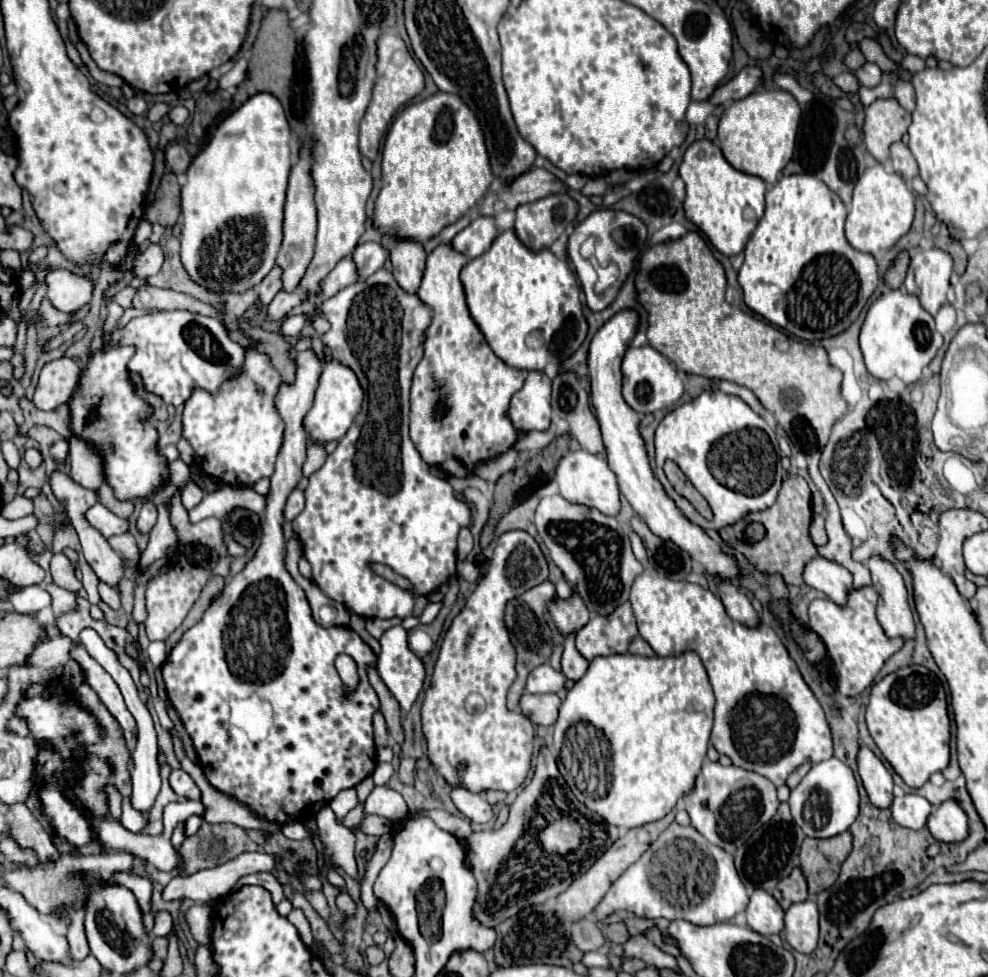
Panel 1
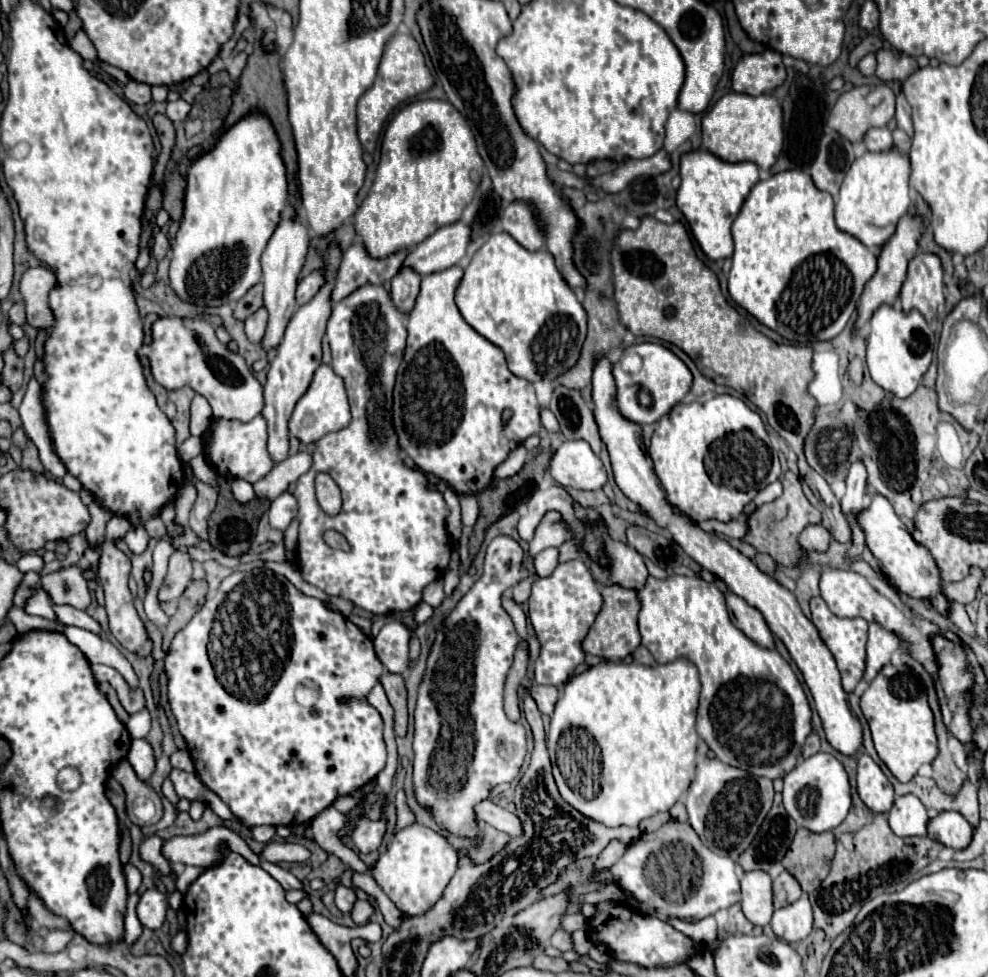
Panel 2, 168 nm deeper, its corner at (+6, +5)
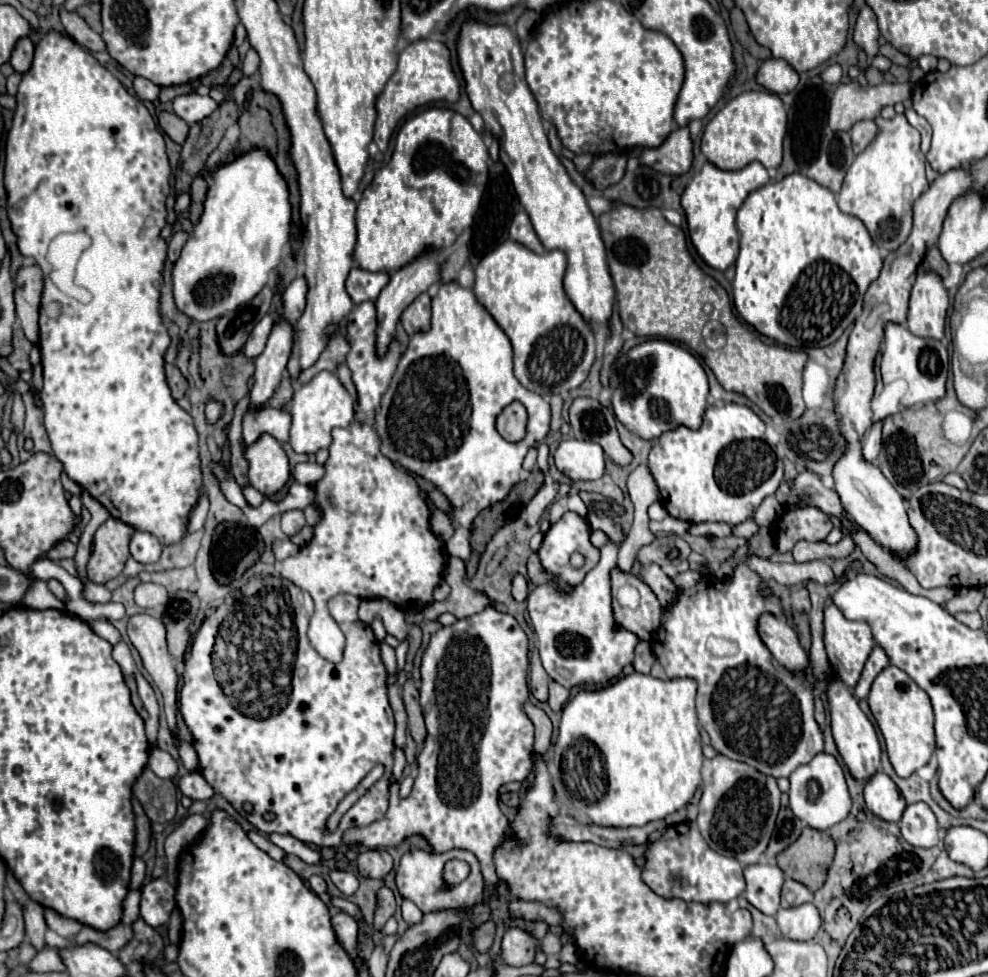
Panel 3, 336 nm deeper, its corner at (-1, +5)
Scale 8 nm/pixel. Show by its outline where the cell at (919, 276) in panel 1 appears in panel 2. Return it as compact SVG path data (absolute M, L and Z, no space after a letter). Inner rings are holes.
M919 252L907 270L907 280L901 288L901 308L917 310L927 322L937 316L937 306L945 300L943 296L943 268L935 254Z

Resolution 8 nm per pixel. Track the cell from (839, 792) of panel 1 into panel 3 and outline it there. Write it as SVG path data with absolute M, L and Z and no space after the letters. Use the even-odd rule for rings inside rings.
M826 752L816 754L808 764L792 772L788 794L790 794L790 808L796 814L796 818L800 818L804 824L816 830L830 830L838 822L846 820L852 808L852 798L844 780L844 772L838 760Z

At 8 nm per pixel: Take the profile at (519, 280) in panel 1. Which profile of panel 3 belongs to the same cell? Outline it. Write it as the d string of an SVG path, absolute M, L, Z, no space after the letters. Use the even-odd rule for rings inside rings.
M506 240L486 254L476 266L474 294L476 300L490 312L496 324L506 332L514 346L514 376L520 384L538 394L566 394L578 388L596 360L596 340L590 324L574 308L564 292L562 278L566 272L566 256L560 250L544 252L542 256L528 250L526 246Z

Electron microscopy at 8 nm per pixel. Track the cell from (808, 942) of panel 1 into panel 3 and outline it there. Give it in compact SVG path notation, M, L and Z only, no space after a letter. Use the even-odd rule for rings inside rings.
M802 904L794 908L780 908L776 914L780 932L790 940L812 940L820 928L820 914L814 904Z

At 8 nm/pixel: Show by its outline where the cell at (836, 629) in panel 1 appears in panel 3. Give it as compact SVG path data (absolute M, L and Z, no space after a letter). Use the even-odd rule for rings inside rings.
M826 606L824 608L824 646L828 652L828 660L836 668L840 680L844 684L848 684L850 688L854 688L860 680L866 658L874 648L874 638L872 638L870 626L866 622L850 622L840 614L840 610L836 606Z

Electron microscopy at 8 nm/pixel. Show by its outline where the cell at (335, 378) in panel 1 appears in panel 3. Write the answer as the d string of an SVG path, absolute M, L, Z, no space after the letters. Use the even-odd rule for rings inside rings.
M322 370L316 374L308 384L300 386L288 406L288 412L292 414L292 426L290 426L290 444L296 452L314 454L320 448L328 448L332 442L332 428L348 426L354 416L354 398L350 392L342 386L342 382L336 378L334 372Z

